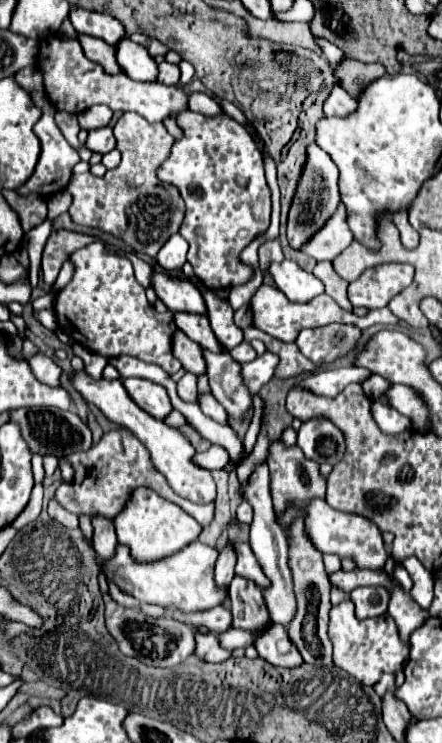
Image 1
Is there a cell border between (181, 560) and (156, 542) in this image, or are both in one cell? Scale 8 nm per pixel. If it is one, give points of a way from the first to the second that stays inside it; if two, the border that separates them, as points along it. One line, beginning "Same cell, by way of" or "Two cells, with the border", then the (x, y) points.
Two cells, with the border (118, 543), (126, 544), (130, 548), (135, 560), (150, 562), (173, 555), (176, 551), (186, 547), (187, 544), (192, 543), (192, 541), (198, 540)

